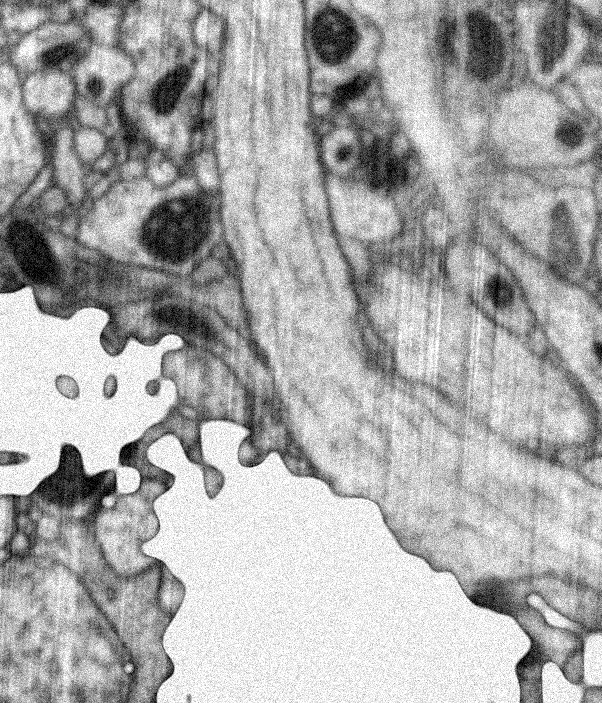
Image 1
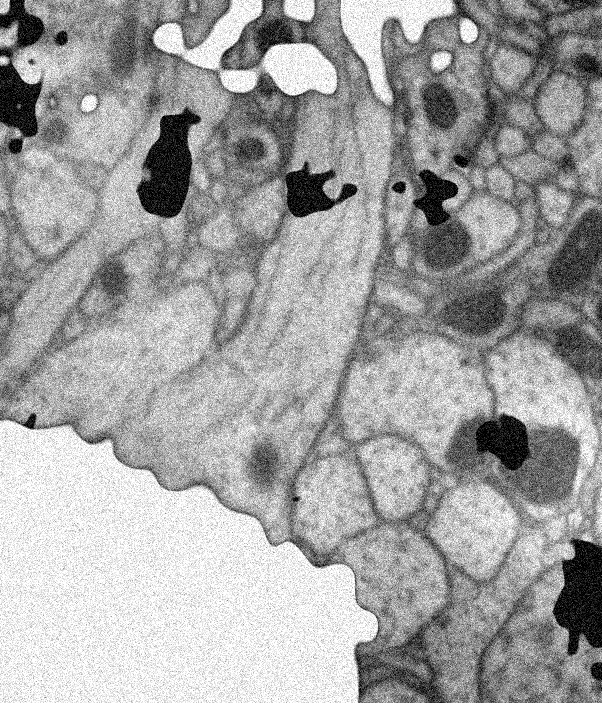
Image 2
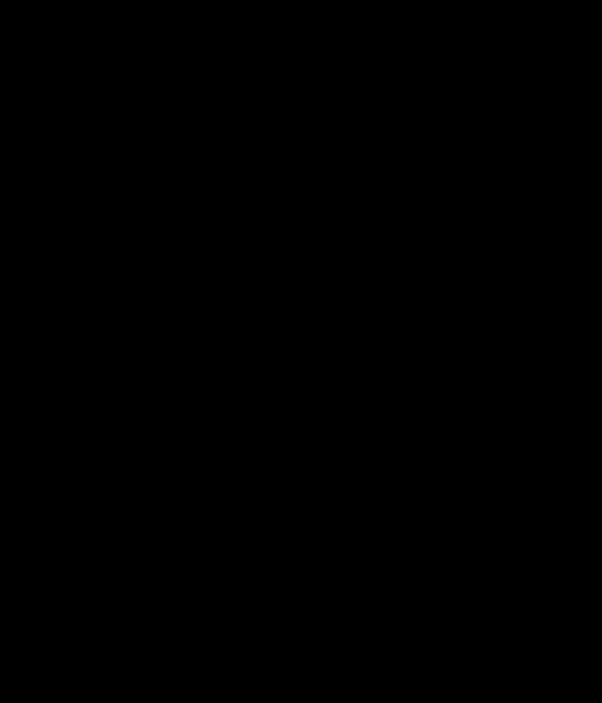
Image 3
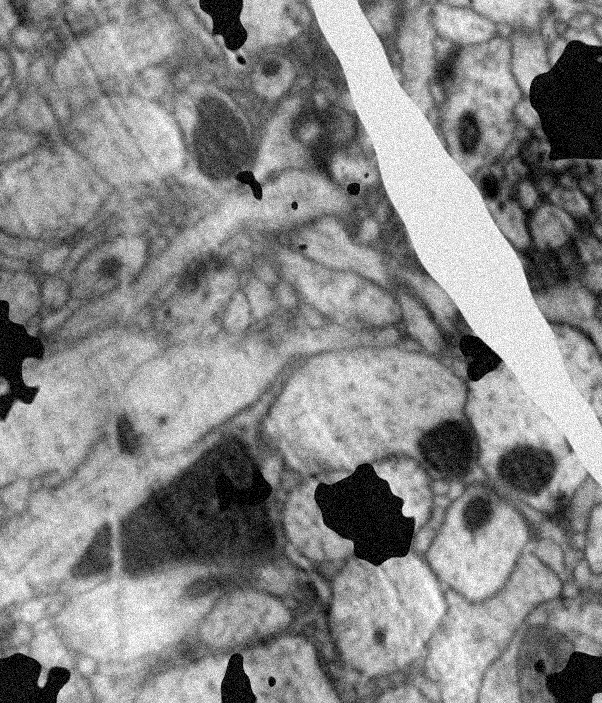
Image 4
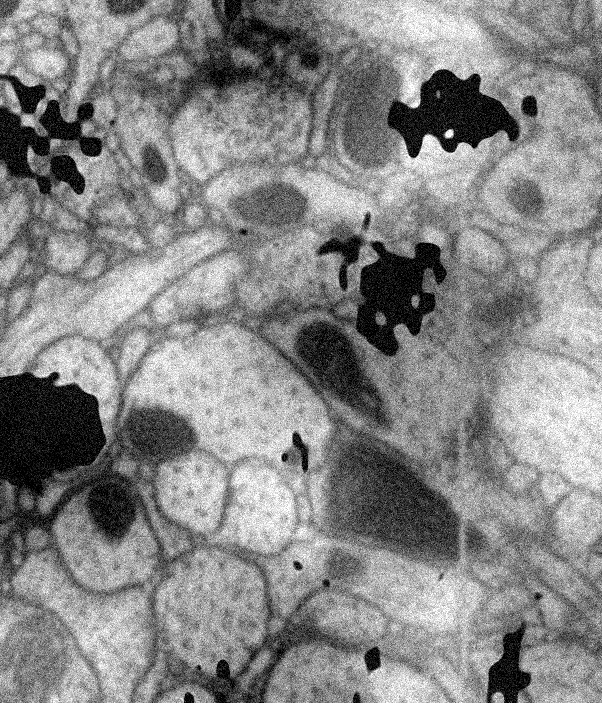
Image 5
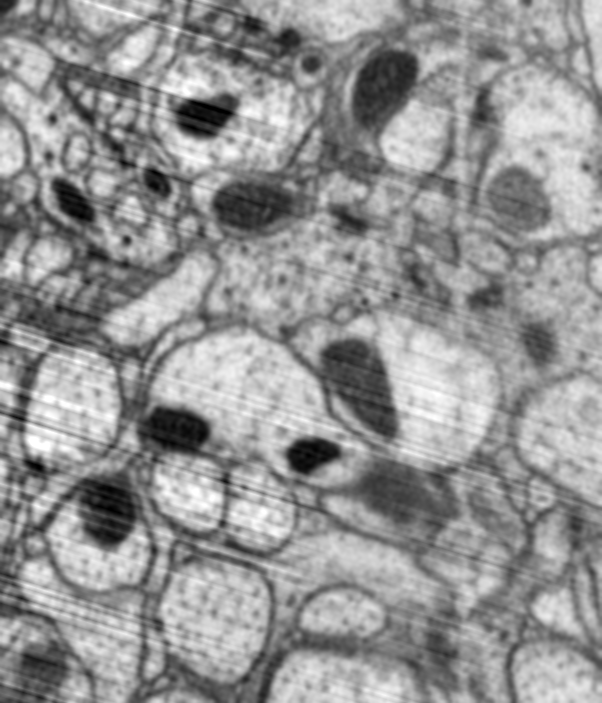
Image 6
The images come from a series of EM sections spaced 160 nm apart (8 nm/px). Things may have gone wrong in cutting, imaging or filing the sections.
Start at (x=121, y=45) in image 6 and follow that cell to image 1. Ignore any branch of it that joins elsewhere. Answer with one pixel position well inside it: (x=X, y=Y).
(x=207, y=32)

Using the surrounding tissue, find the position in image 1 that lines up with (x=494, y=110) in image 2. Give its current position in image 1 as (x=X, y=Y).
(x=107, y=110)

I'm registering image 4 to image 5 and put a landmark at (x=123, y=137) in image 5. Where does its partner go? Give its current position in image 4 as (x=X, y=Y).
(x=504, y=122)

